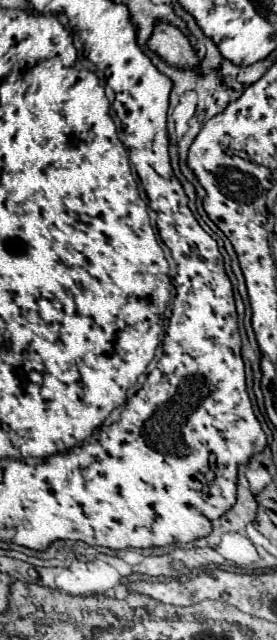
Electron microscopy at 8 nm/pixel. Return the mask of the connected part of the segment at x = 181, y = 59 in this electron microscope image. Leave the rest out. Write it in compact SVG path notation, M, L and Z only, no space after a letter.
M156 21L154 31L148 39L148 47L158 53L166 63L174 67L194 67L198 65L200 57L198 53L190 47L188 39L178 27L172 27L166 21Z

